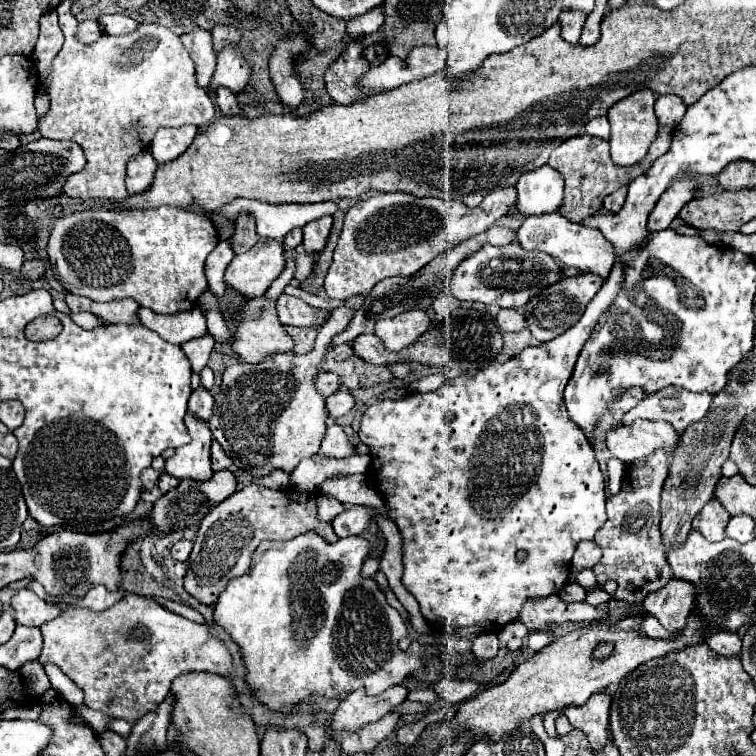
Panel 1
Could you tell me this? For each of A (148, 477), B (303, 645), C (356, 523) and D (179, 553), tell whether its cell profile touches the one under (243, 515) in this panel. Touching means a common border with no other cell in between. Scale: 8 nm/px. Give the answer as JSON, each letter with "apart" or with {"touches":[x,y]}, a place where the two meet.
{"A":"apart","B":{"touches":[258,546]},"C":{"touches":[334,531]},"D":{"touches":[190,551]}}

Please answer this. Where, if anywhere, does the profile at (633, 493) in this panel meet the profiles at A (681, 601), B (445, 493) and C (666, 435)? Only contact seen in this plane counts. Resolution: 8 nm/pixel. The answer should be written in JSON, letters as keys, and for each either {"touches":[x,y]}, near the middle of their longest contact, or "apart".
{"A":{"touches":[655,590]},"B":{"touches":[605,520]},"C":{"touches":[648,455]}}

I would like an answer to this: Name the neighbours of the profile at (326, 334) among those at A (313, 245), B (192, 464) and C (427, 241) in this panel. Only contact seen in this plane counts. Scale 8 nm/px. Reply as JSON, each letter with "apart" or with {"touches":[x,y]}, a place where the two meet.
{"A":"apart","B":{"touches":[210,430]},"C":{"touches":[354,295]}}

